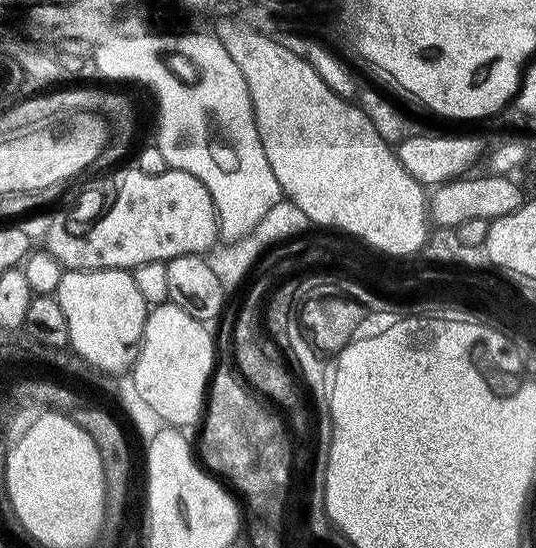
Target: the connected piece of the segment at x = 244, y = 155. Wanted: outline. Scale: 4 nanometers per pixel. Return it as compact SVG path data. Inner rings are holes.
M152 74L156 89L150 92L153 99L160 101L160 119L156 122L156 146L159 157L165 167L173 170L185 170L190 176L198 176L206 184L206 192L214 200L216 218L220 221L219 237L225 243L235 244L254 229L258 220L282 201L280 185L266 160L262 140L252 111L252 101L248 91L234 88L229 94L211 94L200 92L196 88L183 85L179 90L168 90L168 74Z

